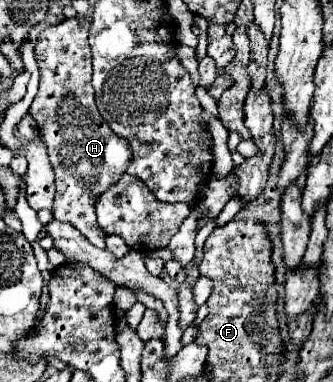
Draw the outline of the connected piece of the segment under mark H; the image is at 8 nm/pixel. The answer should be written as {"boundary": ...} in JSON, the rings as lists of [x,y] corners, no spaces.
{"boundary":[[[73,17],[41,31],[35,45],[41,85],[29,107],[29,115],[37,121],[39,135],[47,143],[49,159],[57,177],[53,205],[55,219],[71,223],[95,247],[105,249],[105,233],[97,225],[95,203],[109,185],[115,185],[127,173],[133,153],[129,143],[123,137],[117,137],[97,111],[95,89],[91,85],[91,49],[87,43],[87,29],[87,19]]]}

